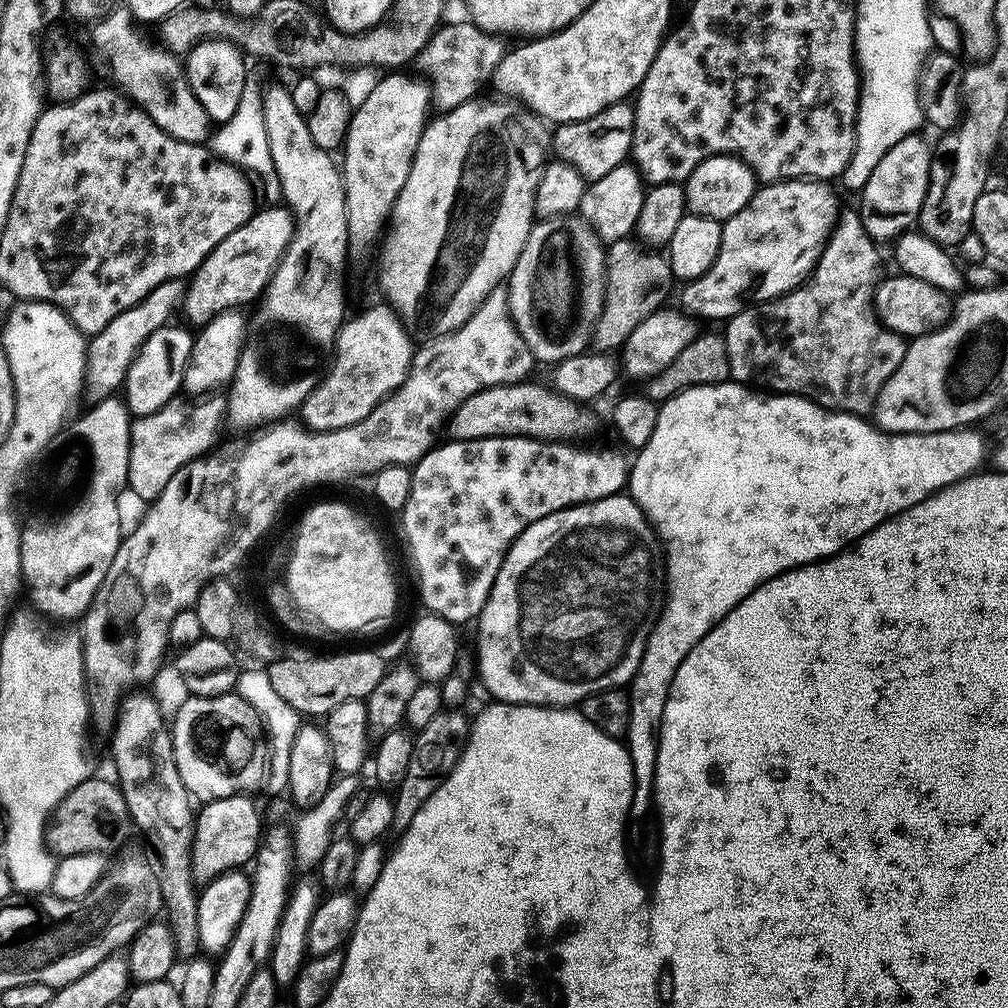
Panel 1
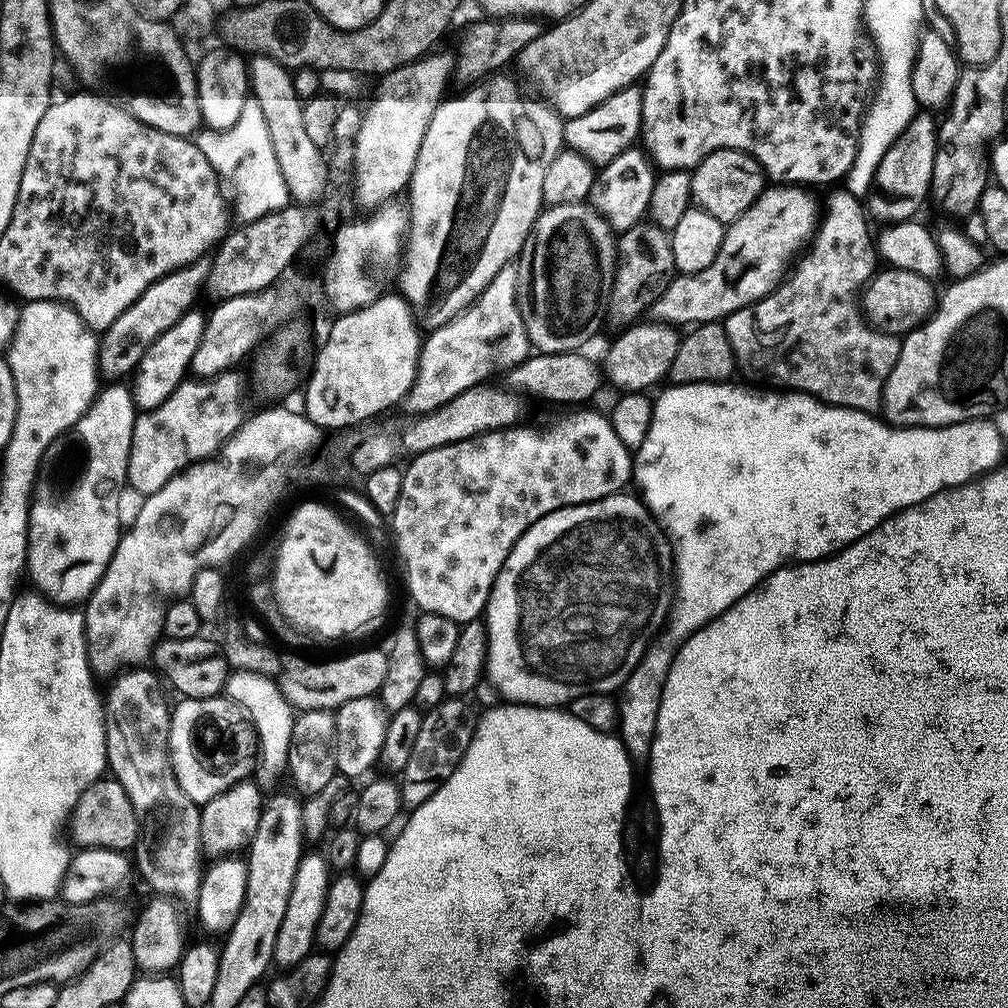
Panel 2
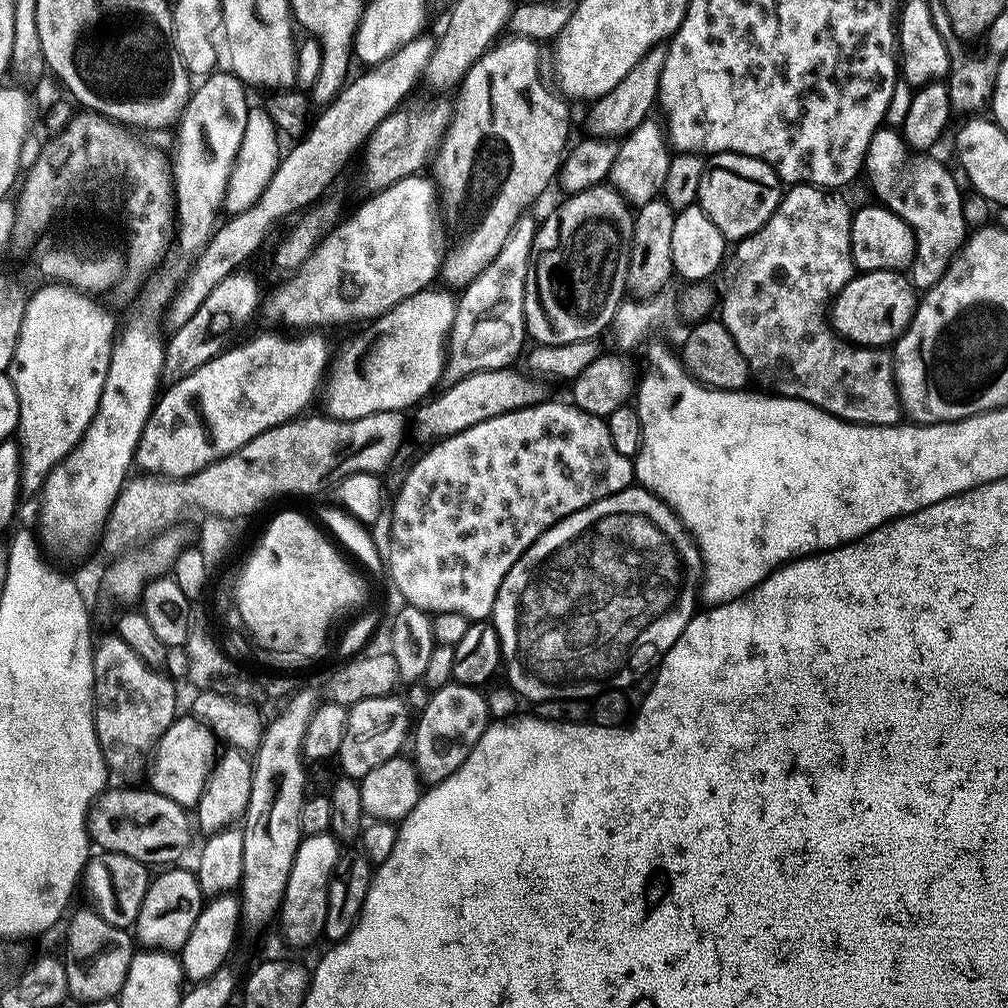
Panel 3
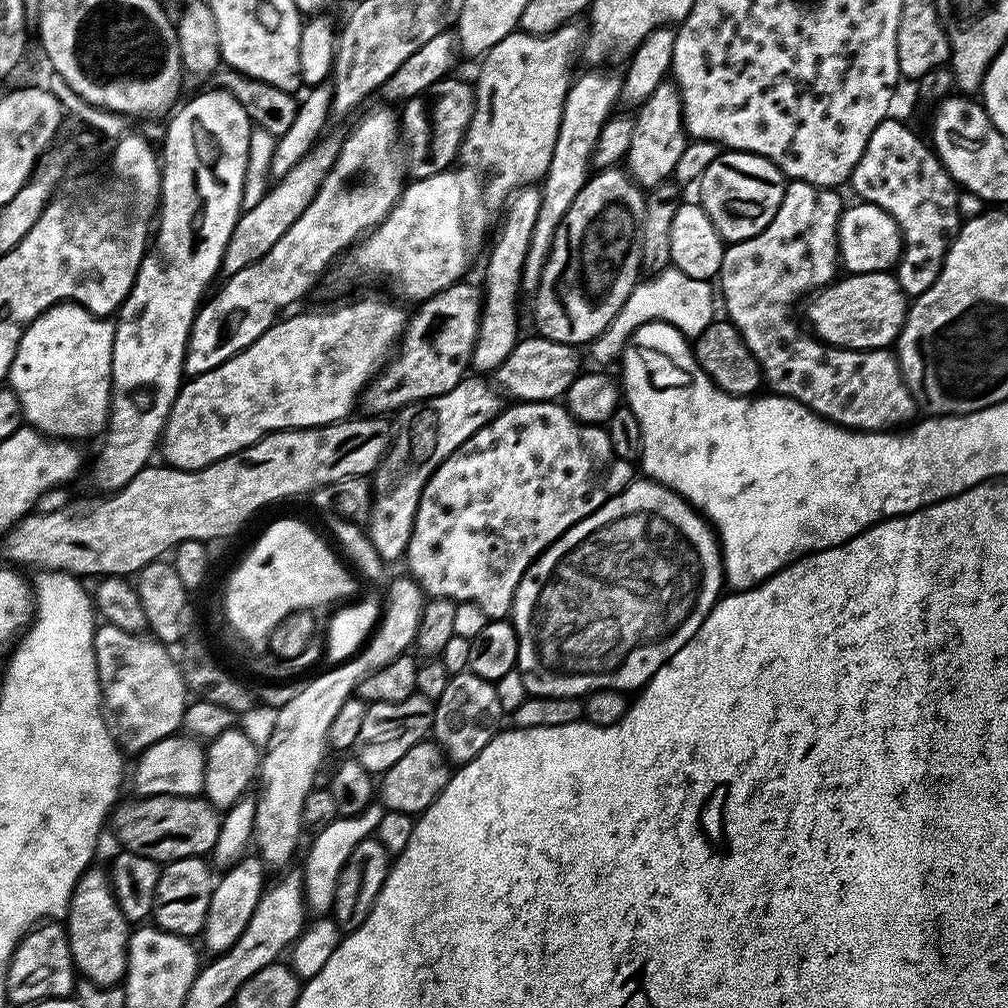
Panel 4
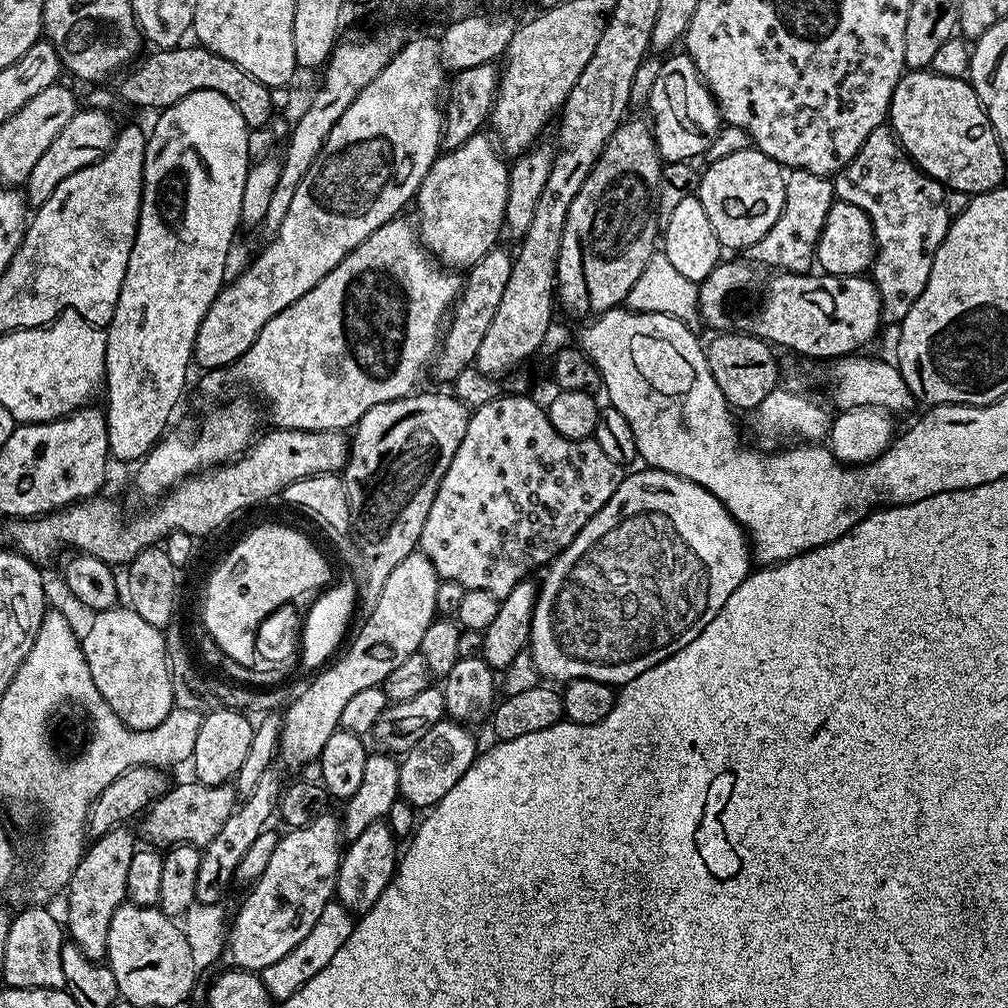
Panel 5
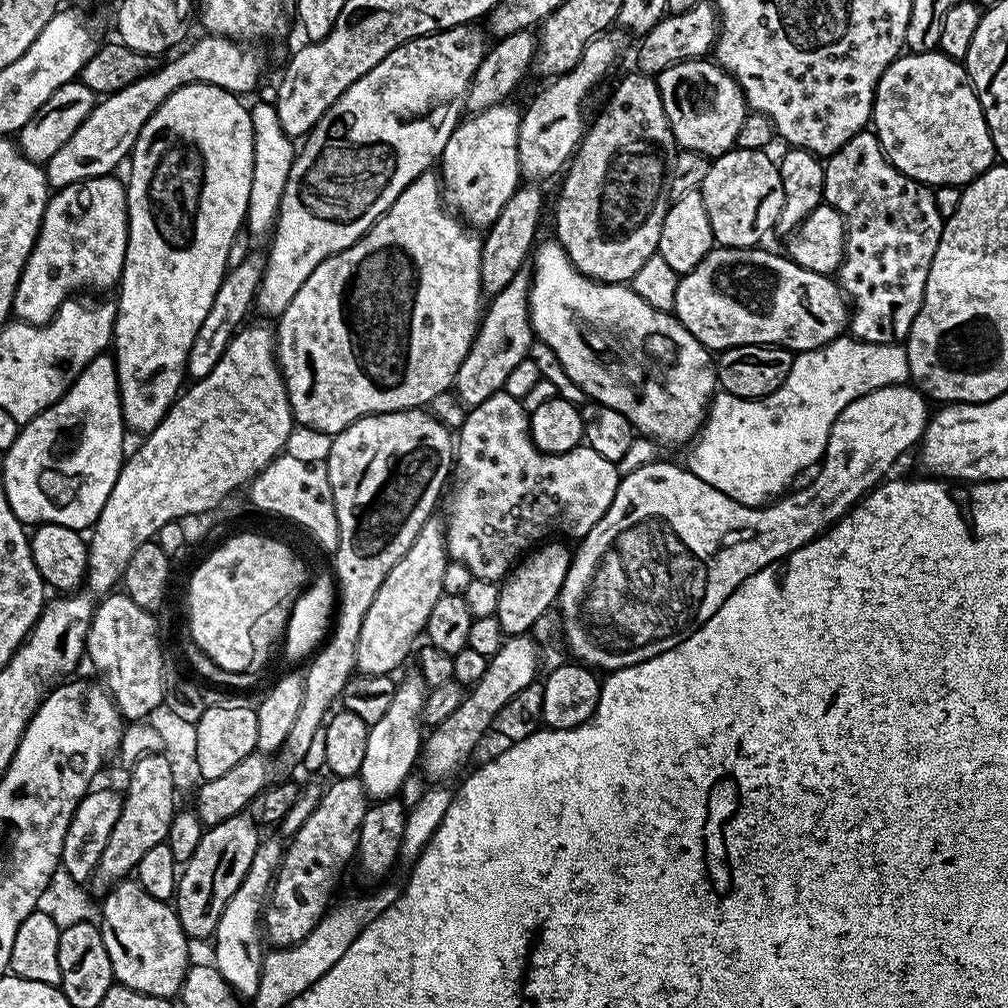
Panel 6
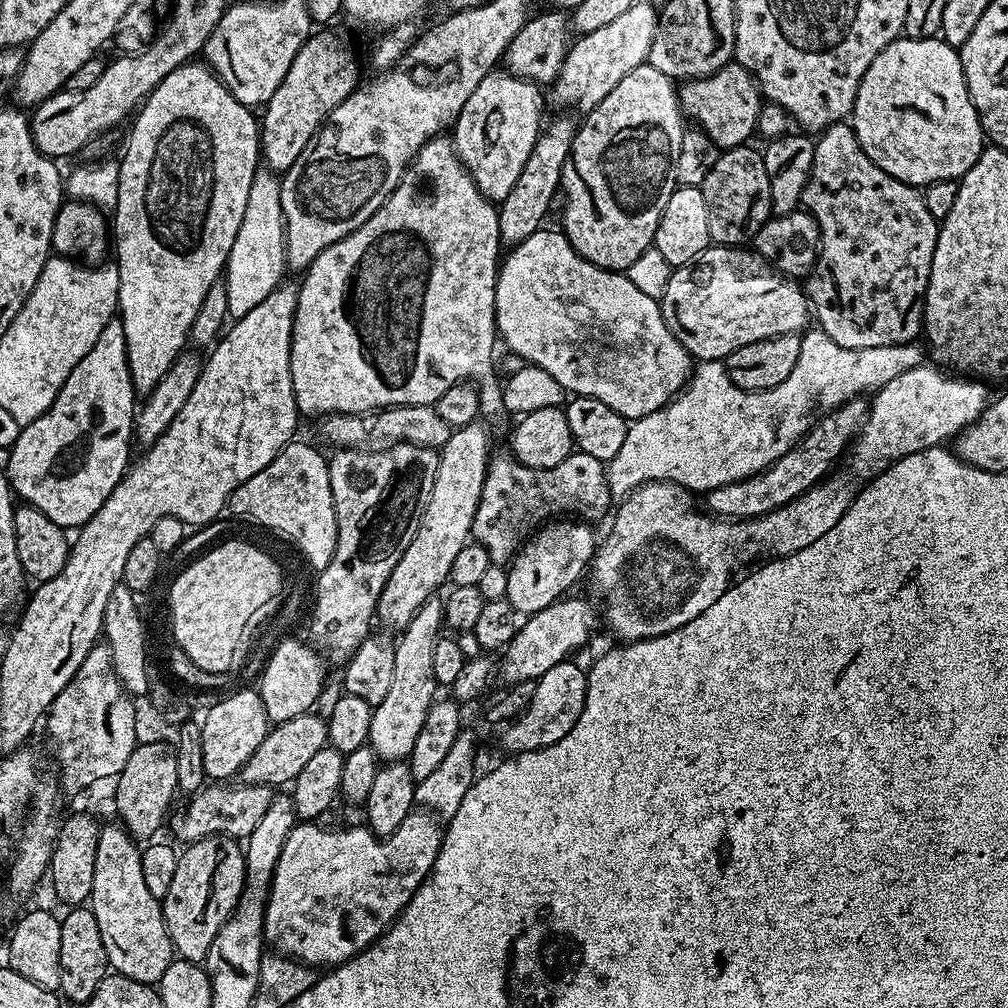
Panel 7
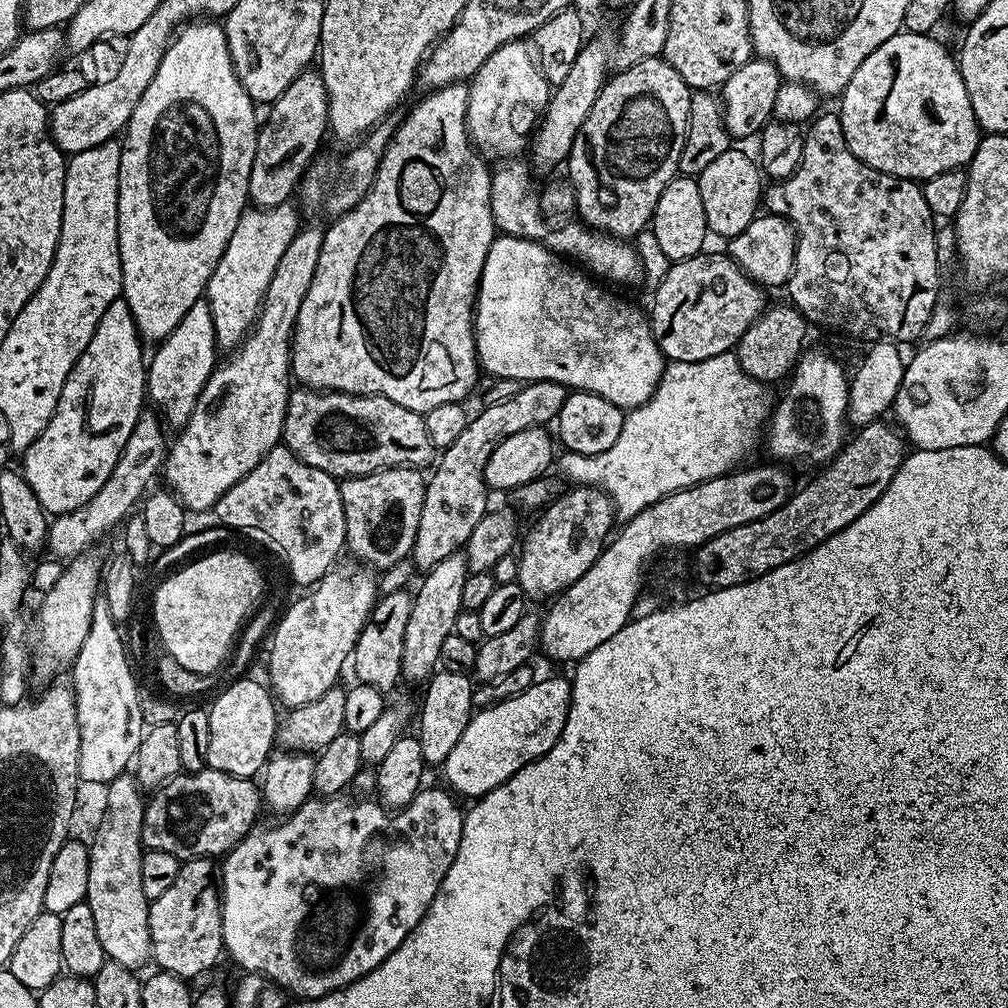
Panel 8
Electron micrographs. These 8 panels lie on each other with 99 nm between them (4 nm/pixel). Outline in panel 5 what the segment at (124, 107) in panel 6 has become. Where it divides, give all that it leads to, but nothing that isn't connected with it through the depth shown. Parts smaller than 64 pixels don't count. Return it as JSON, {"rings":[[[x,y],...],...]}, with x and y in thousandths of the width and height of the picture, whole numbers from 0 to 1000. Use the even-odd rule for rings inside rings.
{"rings":[[[80,106],[76,109],[73,117],[69,117],[69,121],[62,125],[62,133],[58,133],[58,137],[54,137],[54,141],[50,141],[49,147],[42,152],[42,157],[38,157],[34,169],[30,169],[26,184],[27,205],[32,208],[40,206],[42,200],[46,200],[46,196],[50,196],[54,188],[58,188],[58,183],[63,177],[97,161],[114,141],[116,130],[117,123],[114,123],[105,112],[98,111],[95,107]]]}

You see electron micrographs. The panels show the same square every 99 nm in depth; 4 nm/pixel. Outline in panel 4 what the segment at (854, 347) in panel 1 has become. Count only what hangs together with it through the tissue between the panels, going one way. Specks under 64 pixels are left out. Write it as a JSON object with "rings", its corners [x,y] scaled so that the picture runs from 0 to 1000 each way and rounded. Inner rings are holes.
{"rings":[[[799,179],[785,180],[778,188],[778,195],[772,204],[772,208],[768,212],[768,216],[764,216],[764,220],[760,224],[760,228],[756,228],[752,232],[748,232],[748,236],[740,236],[739,238],[732,238],[723,241],[719,245],[716,252],[716,264],[712,271],[712,290],[716,295],[718,293],[718,306],[721,316],[726,320],[731,327],[734,328],[734,333],[740,339],[740,343],[744,347],[744,351],[748,351],[748,355],[752,359],[756,370],[756,377],[759,382],[762,381],[767,390],[771,393],[782,393],[786,397],[796,399],[800,404],[811,409],[813,413],[817,414],[818,417],[824,417],[827,421],[836,421],[838,425],[846,427],[856,427],[858,429],[875,429],[878,427],[889,427],[894,423],[901,423],[910,416],[911,406],[909,397],[903,391],[903,387],[897,378],[897,372],[893,370],[893,359],[888,348],[881,345],[826,345],[817,340],[815,337],[810,336],[805,328],[794,326],[794,321],[790,318],[790,313],[786,311],[786,305],[790,302],[790,297],[793,294],[801,295],[803,292],[809,291],[814,286],[820,286],[822,282],[830,277],[831,271],[831,255],[833,249],[831,248],[831,220],[833,219],[833,212],[837,209],[838,199],[833,199],[832,189],[823,187],[813,187]]]}

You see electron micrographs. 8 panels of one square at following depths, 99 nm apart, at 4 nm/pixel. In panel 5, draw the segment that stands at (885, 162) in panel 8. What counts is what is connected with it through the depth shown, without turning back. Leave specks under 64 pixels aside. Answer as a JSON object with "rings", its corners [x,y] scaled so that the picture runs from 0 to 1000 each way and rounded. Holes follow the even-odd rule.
{"rings":[[[924,69],[898,70],[885,94],[880,122],[902,157],[920,175],[941,188],[967,192],[997,182],[998,156],[959,78],[938,77]]]}

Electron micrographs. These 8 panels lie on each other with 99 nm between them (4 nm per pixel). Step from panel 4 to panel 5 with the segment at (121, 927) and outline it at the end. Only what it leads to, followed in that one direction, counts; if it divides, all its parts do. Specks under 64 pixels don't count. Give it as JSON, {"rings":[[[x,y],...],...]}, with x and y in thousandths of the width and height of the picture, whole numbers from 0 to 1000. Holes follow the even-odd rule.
{"rings":[[[116,819],[91,835],[95,837],[88,836],[65,882],[66,928],[90,952],[102,953],[106,949],[109,911],[113,911],[125,893],[125,867],[129,863],[129,851],[137,843],[137,829],[132,822],[131,825],[127,819]]]}

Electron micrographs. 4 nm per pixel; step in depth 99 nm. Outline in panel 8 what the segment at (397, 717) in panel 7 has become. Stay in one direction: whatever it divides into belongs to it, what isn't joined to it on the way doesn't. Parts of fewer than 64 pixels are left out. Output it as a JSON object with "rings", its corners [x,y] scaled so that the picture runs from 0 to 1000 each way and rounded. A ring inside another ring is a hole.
{"rings":[[[453,550],[438,554],[430,563],[424,564],[417,584],[412,584],[407,605],[407,617],[403,617],[403,637],[399,637],[398,672],[404,675],[424,676],[437,659],[438,637],[452,625],[452,614],[458,606],[458,581],[462,581],[464,557]]]}

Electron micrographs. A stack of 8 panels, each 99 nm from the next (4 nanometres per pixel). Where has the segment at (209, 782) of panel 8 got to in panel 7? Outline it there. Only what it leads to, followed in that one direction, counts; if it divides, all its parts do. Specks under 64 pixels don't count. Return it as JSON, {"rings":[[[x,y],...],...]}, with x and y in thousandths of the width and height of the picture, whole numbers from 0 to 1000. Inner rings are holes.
{"rings":[[[266,778],[228,779],[205,779],[189,789],[185,803],[176,801],[170,807],[167,821],[170,821],[181,837],[196,834],[204,829],[226,829],[233,833],[242,833],[256,819],[274,789],[273,783]]]}

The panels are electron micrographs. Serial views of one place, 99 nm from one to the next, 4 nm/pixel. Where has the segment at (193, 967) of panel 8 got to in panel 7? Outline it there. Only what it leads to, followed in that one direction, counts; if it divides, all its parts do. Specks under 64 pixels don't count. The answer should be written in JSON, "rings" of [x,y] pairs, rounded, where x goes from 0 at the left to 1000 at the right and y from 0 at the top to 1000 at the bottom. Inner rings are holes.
{"rings":[[[204,829],[182,843],[169,883],[161,890],[163,914],[174,947],[180,952],[201,954],[212,927],[220,923],[242,885],[242,841],[226,829]]]}

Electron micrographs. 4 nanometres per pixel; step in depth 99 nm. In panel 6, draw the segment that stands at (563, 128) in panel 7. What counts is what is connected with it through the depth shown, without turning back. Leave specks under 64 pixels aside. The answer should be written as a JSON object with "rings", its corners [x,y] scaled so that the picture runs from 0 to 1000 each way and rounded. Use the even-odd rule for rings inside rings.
{"rings":[[[532,181],[517,182],[506,196],[506,200],[498,204],[498,212],[494,212],[494,216],[490,216],[490,220],[482,227],[476,247],[478,252],[476,284],[481,291],[491,292],[506,284],[510,272],[518,269],[523,258],[525,261],[530,243],[533,241],[532,228],[536,224],[536,213],[540,210],[540,190],[536,187],[539,186]]]}

